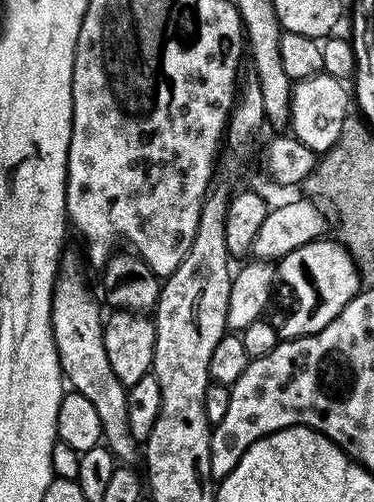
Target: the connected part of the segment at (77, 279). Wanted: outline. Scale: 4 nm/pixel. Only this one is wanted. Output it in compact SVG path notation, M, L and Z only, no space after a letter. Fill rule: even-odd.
M70 252L60 257L59 273L55 275L55 291L51 293L51 331L55 337L59 363L66 385L74 393L86 396L93 404L101 419L103 442L107 449L120 463L135 464L138 458L140 461L141 446L129 432L128 387L117 380L117 372L113 372L109 356L105 356L105 314L99 311L100 299L95 299L95 294L87 283L87 274L83 271L84 259L80 255L79 258Z

